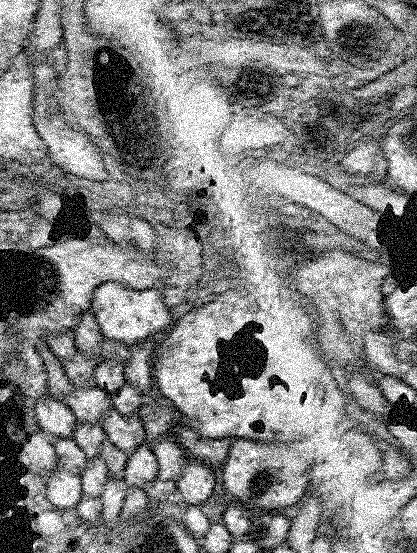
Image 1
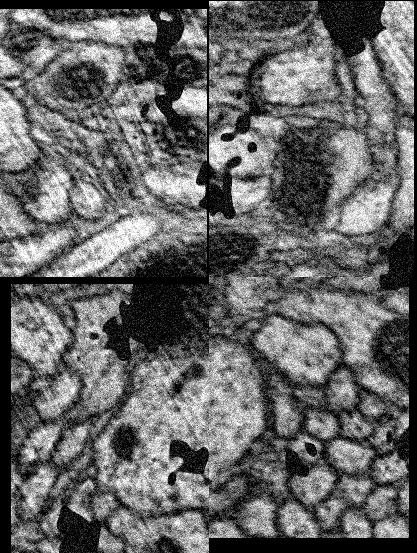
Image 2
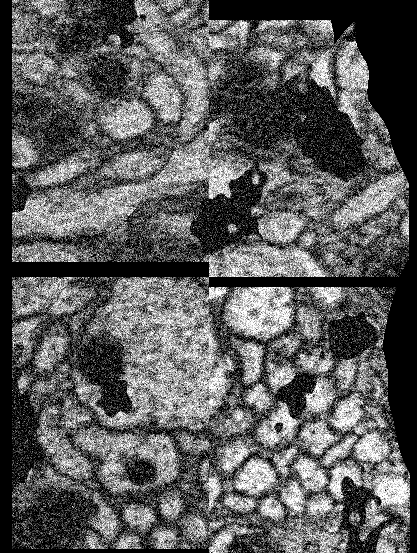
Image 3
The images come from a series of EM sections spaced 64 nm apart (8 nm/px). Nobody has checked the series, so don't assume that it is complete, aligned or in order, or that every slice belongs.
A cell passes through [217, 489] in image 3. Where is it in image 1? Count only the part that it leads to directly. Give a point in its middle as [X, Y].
[195, 484]

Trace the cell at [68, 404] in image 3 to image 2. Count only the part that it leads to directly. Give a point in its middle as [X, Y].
[103, 505]

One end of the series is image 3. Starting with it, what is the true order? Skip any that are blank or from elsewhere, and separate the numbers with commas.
3, 1, 2

